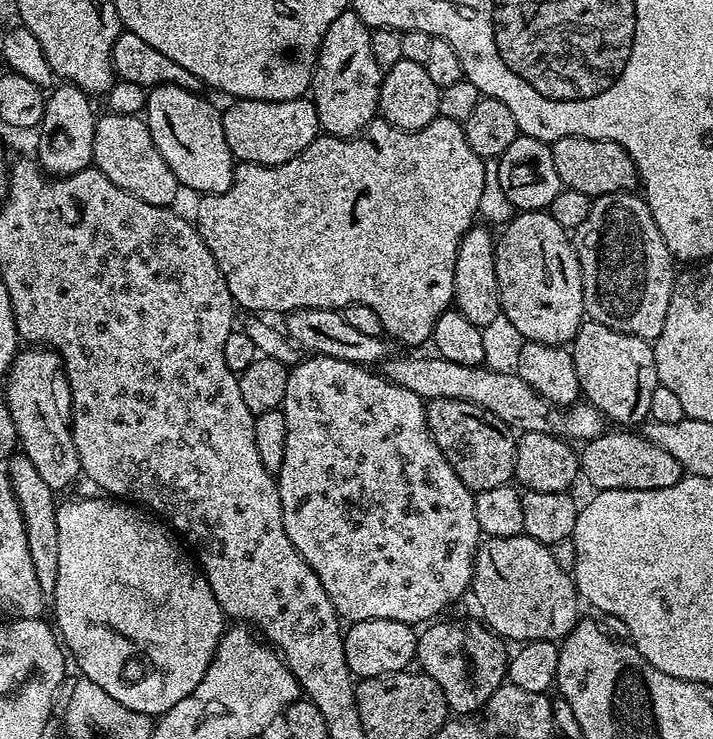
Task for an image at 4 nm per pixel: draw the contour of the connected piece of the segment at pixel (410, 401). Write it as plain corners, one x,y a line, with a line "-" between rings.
312,354
301,359
299,364
289,367
282,411
286,418
286,454
282,458
278,483
284,529
290,542
294,542
298,554
302,554
302,558
310,566
310,570
318,574
318,582
322,582
322,590
326,590
330,602
336,607
337,616
348,622
386,618
390,622
402,622
413,626
435,621
439,617
436,615
447,604
454,603
463,592
469,591
472,565
476,562
476,545
480,543
482,533
478,526
478,518
474,518
476,497
462,482
462,478
454,474
450,462
446,462
446,458
438,450
428,430
425,401
421,400
418,394
414,394
414,390
394,386
394,382
367,367
338,358

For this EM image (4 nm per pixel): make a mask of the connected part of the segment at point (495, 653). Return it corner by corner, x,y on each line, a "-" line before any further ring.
432,622
423,629
425,632
421,631
419,633
418,639
416,641
416,660
418,661
419,671
425,672
430,678
434,678
434,682
438,682
439,688
442,690
442,694
446,698
448,703
448,711
452,714
468,714
464,712
476,712
485,707
490,698
490,694
494,694
494,690
498,690
498,686
505,683
508,674
508,664
510,659
510,652
504,649
506,647
505,641
501,637
497,636
495,632
489,630
487,627
476,624
440,624
441,622

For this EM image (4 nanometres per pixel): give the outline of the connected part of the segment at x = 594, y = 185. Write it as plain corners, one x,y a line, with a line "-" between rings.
560,136
551,141
554,166
564,188
595,198
611,192
632,192
637,187
636,163
630,154
615,139
604,139
608,140
595,140
592,136

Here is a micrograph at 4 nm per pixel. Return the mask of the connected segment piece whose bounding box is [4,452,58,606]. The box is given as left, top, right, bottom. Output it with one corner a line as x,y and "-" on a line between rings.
15,452
8,457
5,466
8,480
19,502
20,511
23,514
23,522
26,526
27,546
30,549
30,558
37,575
39,588
43,592
45,605
53,602
54,586
57,584
58,570
58,528
56,509
58,507
53,488
48,486
38,475
38,470
27,455
23,452

